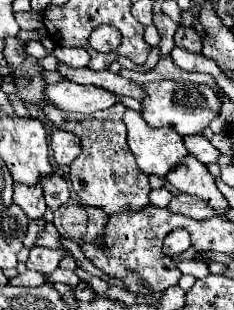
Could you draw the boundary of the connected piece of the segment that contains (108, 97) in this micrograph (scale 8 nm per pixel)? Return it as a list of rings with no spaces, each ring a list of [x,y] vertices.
[[[74,82],[48,84],[42,96],[48,104],[52,104],[58,110],[80,114],[94,114],[98,110],[106,110],[112,104],[116,104],[112,92],[100,90],[98,86],[80,86]]]

